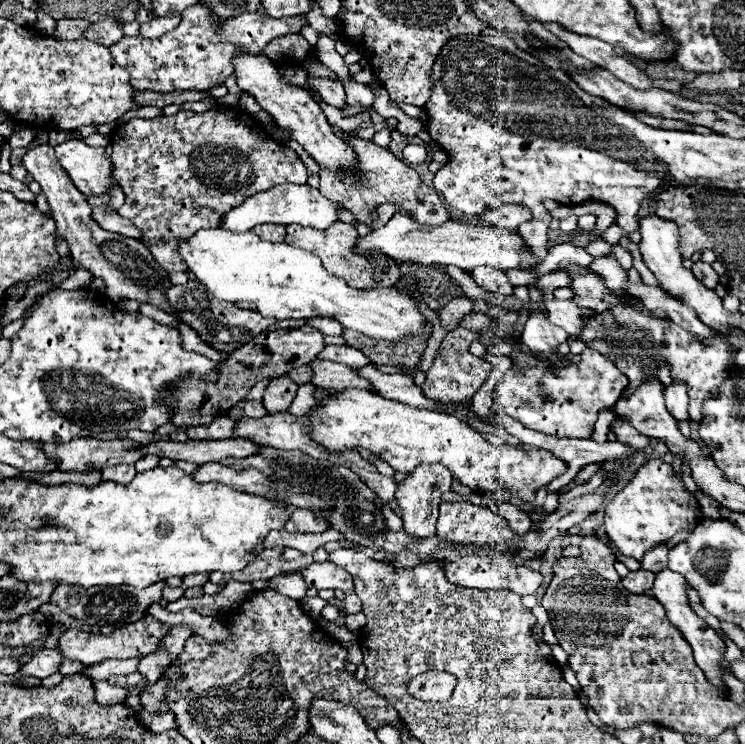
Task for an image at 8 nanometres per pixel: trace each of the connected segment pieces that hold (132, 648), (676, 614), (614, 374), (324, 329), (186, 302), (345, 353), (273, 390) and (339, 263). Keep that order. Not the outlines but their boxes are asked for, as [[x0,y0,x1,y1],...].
[[58,616,172,666],[652,568,726,690],[494,348,628,438],[307,317,343,336],[166,280,276,352],[320,346,370,368],[264,376,298,414],[286,222,402,290]]

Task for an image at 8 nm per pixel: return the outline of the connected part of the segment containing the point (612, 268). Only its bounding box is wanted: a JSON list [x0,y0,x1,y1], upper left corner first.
[590,255,628,288]

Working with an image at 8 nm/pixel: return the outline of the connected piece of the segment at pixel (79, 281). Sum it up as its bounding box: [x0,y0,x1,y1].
[56,269,93,290]

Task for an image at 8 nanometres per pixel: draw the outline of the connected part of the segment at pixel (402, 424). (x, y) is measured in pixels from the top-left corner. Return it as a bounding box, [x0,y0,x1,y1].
[306,388,566,502]

